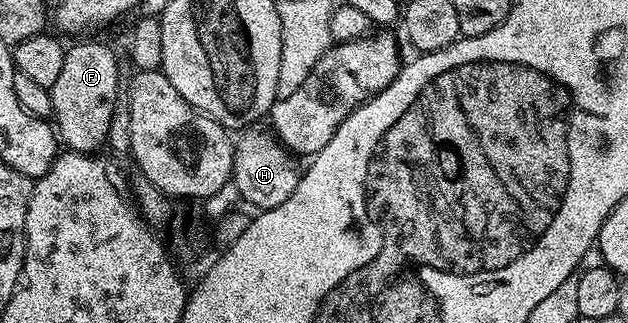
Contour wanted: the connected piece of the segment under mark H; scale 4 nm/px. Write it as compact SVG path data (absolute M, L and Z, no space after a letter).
M262 128L247 129L237 139L234 147L232 185L238 190L239 199L243 203L246 201L248 205L258 206L254 208L264 211L268 208L276 208L276 204L284 204L284 200L292 196L300 177L300 170L299 167L294 167L295 159L290 151L273 133L265 134L258 129Z

